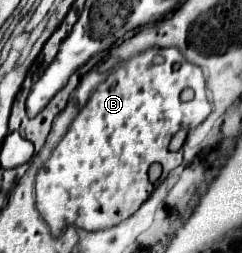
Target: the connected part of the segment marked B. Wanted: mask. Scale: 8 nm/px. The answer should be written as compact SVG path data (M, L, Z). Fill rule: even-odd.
M176 47L148 49L130 61L124 61L106 77L104 83L98 85L78 117L72 121L62 141L52 151L50 159L36 175L36 207L48 223L52 235L58 237L68 225L86 231L100 231L128 219L156 187L148 181L148 167L158 161L164 169L164 175L178 167L182 163L182 155L170 153L170 139L182 127L198 127L208 115L210 101L206 99L204 75L200 67L188 63ZM186 87L192 87L196 97L188 103L182 103L180 91Z

